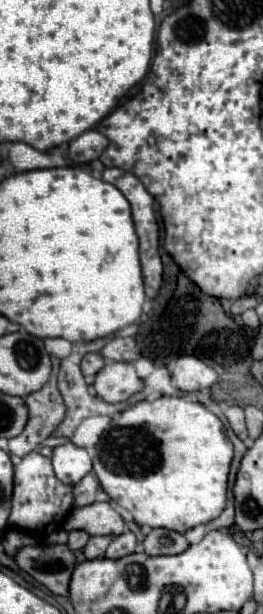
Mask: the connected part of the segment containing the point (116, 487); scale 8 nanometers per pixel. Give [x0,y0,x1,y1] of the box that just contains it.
[93,397,233,533]

